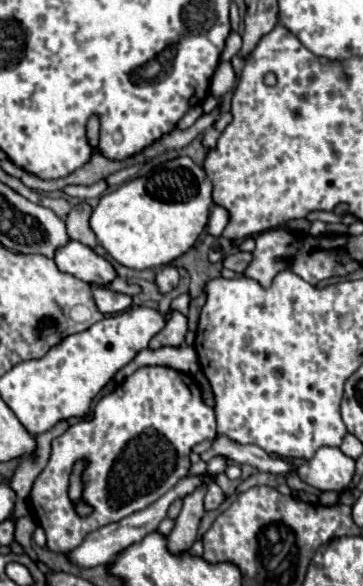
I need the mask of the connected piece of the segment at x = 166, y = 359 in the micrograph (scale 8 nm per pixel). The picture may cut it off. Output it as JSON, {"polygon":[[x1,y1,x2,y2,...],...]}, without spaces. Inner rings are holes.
{"polygon":[[178,346,178,348,158,348,158,350,140,350,140,354,136,354,136,358,132,362,128,362,128,366,120,368,116,372,116,382,122,382,124,378,128,378,130,374,134,374,138,368,142,366,168,366,186,374,196,374,200,370,198,366,198,356,196,350,192,346]]}

